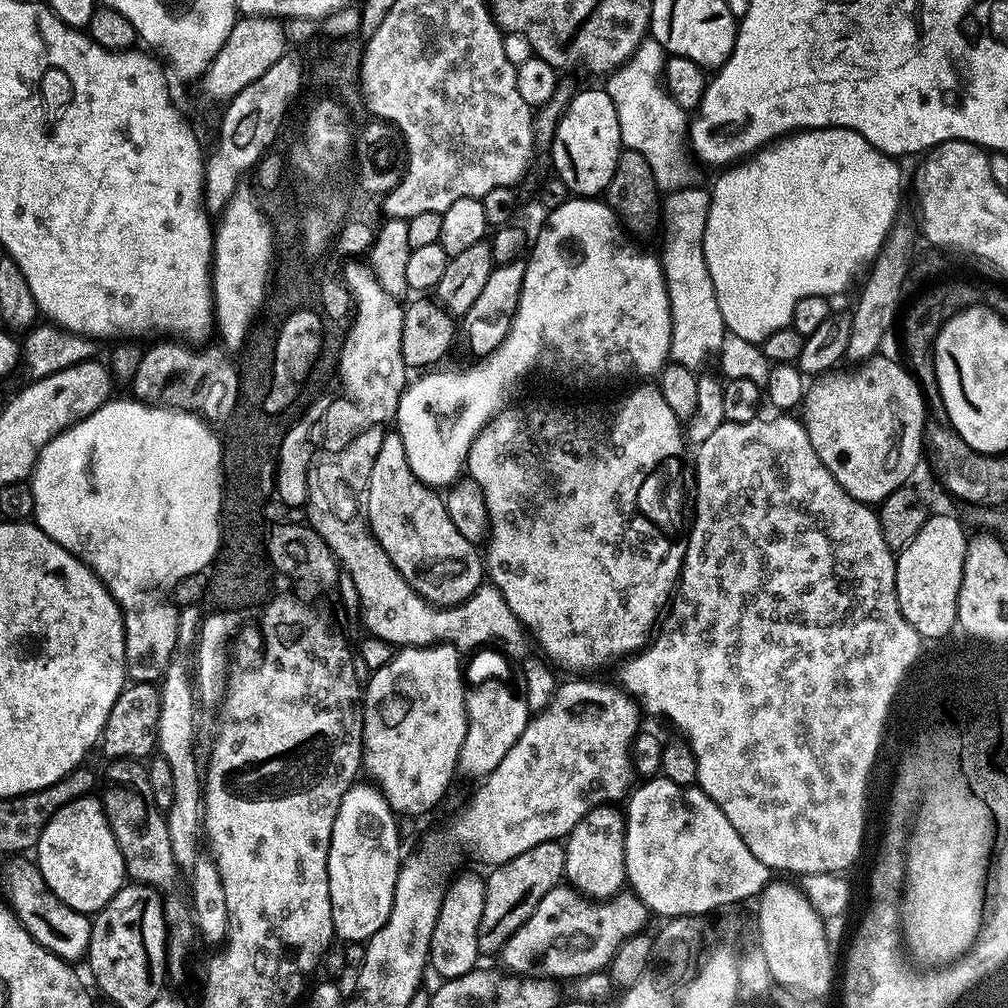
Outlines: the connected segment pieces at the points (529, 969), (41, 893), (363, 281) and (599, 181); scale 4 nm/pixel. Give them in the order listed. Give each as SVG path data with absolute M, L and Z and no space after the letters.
M557 886L550 890L550 894L546 894L546 898L542 898L542 902L538 902L538 910L534 910L534 914L530 914L524 925L507 940L498 953L498 959L508 967L505 969L509 973L519 977L555 978L563 982L584 978L580 976L588 976L591 972L603 973L619 947L644 928L644 916L644 904L631 891L621 891L605 902L591 902L570 886Z
M35 863L14 865L8 872L8 880L12 898L10 906L16 913L20 925L48 952L53 952L62 960L79 961L88 951L92 920L85 913L66 906L66 902L62 902L62 898L54 895L46 886L46 882Z
M345 263L342 268L342 275L354 297L352 325L348 328L348 337L344 340L338 361L338 372L341 372L340 384L344 387L348 400L333 399L335 408L332 408L327 420L332 420L332 412L336 412L336 420L381 420L384 426L388 426L395 421L398 402L410 383L410 370L402 358L404 308L397 297L391 296L382 288L367 263Z
M588 88L580 92L566 107L560 119L556 121L552 143L552 164L556 167L555 175L560 177L568 187L569 193L580 198L596 198L607 189L610 178L614 178L614 166L618 166L618 158L622 151L619 134L618 110L611 100L610 94L603 88Z

